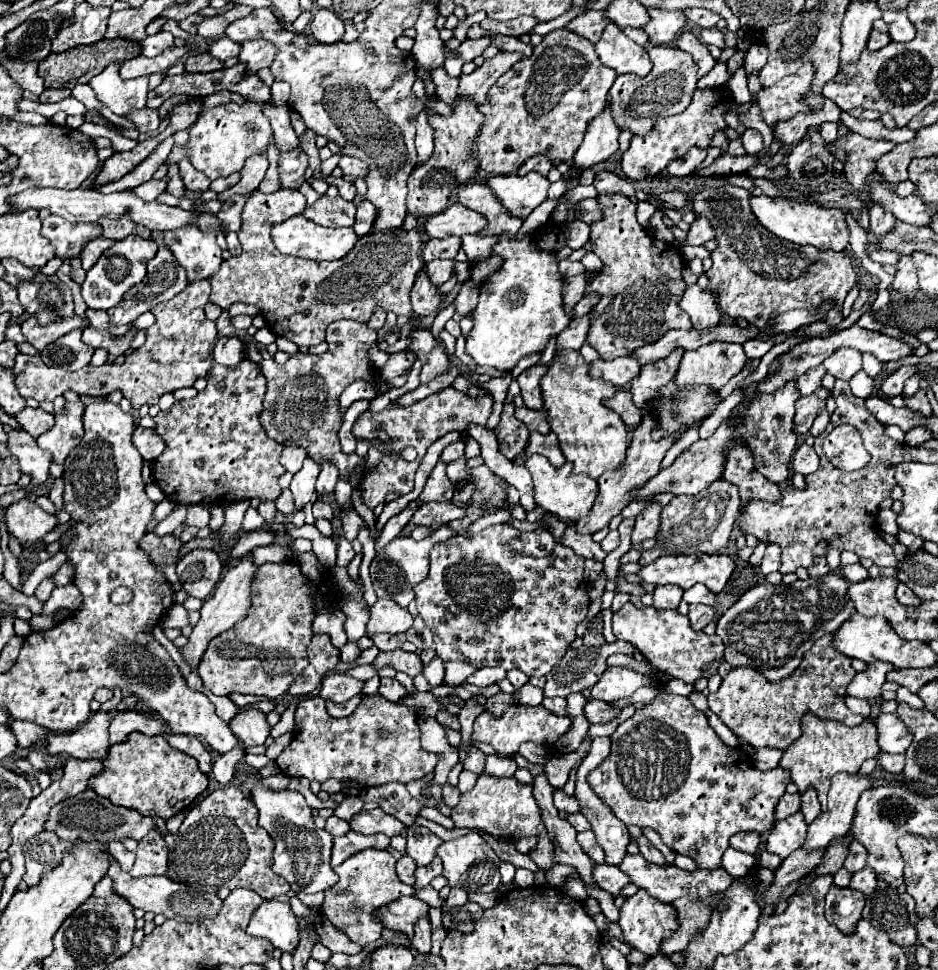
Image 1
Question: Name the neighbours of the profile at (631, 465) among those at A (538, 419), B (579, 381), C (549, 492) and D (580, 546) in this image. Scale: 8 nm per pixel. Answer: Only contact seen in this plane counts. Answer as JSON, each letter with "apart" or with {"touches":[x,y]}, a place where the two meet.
{"A":"apart","B":{"touches":[622,463]},"C":{"touches":[593,502]},"D":{"touches":[581,533]}}

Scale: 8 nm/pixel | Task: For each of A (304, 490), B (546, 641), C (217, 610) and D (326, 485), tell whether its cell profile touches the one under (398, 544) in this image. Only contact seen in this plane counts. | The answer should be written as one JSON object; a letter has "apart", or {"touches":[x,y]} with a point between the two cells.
{"A":"apart","B":{"touches":[428,565]},"C":"apart","D":"apart"}

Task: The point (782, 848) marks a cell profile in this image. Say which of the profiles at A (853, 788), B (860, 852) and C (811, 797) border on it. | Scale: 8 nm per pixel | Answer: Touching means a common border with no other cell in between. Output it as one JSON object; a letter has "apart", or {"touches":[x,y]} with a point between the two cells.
{"A":{"touches":[805,836]},"B":"apart","C":{"touches":[803,817]}}

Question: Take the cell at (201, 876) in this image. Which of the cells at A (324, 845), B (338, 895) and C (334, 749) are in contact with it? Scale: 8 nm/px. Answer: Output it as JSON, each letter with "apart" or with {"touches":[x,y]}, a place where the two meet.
{"A":{"touches":[272,840]},"B":"apart","C":"apart"}

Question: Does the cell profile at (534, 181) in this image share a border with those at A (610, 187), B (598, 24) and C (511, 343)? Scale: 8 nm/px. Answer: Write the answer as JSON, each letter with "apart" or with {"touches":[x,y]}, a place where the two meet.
{"A":"apart","B":"apart","C":{"touches":[501,202]}}

